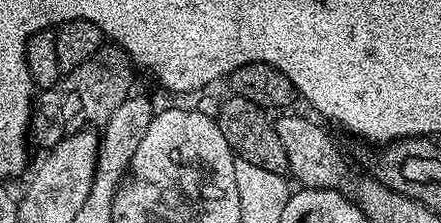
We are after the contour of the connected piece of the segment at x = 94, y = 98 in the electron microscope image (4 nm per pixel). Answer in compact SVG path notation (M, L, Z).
M103 45L98 52L88 61L84 61L76 70L69 72L54 87L47 87L37 96L32 112L32 139L39 143L43 149L49 149L57 146L60 140L69 135L76 135L80 131L93 128L93 123L104 125L124 105L124 101L131 98L134 87L134 74L136 68L134 62L130 59L130 54L123 51L117 45Z

